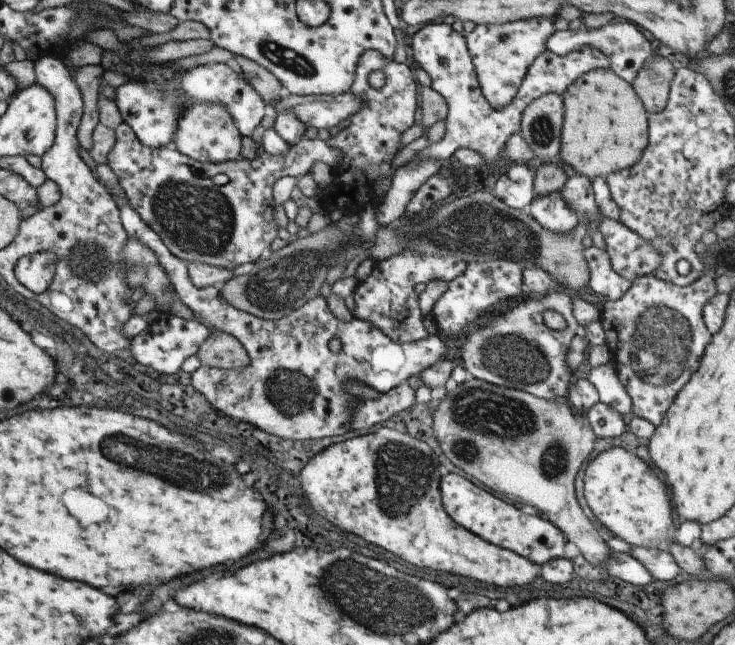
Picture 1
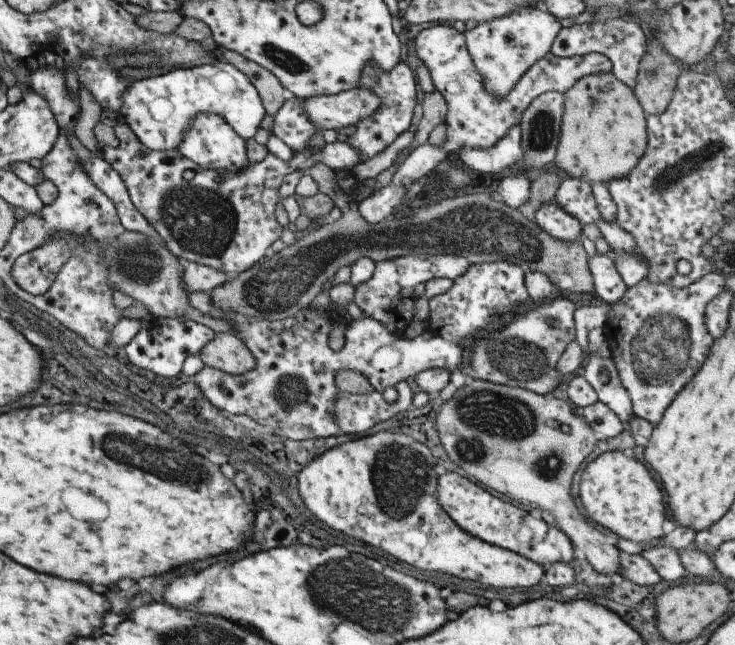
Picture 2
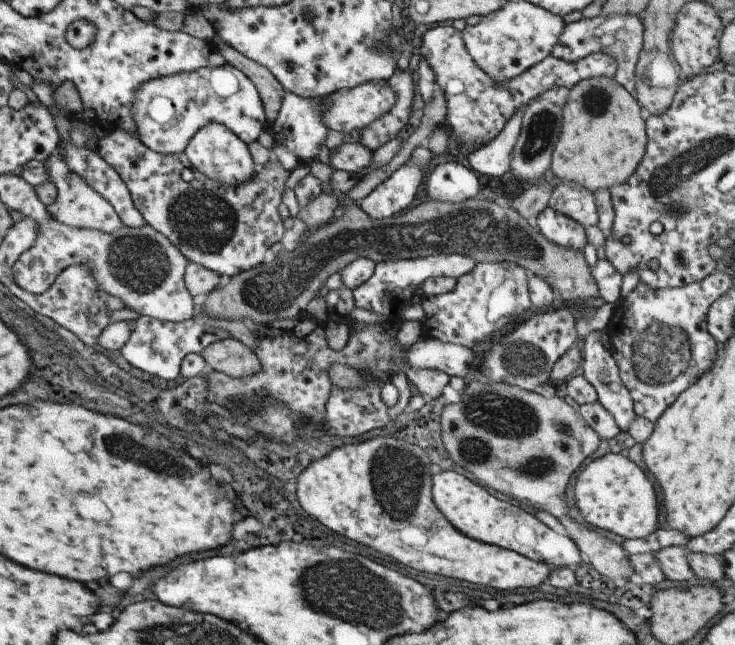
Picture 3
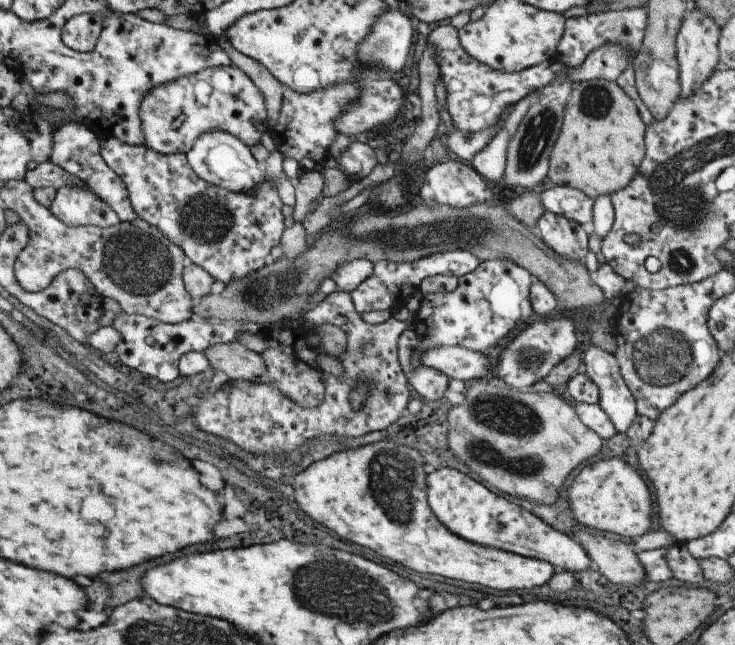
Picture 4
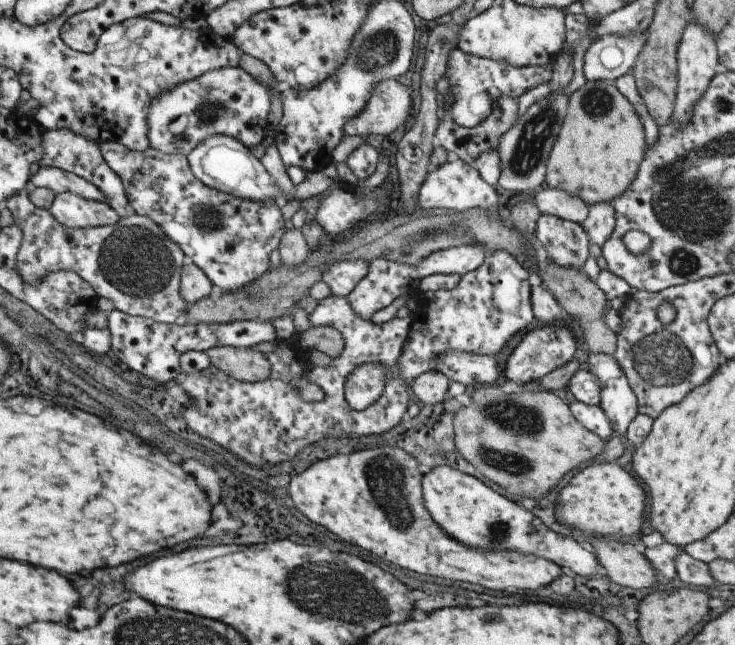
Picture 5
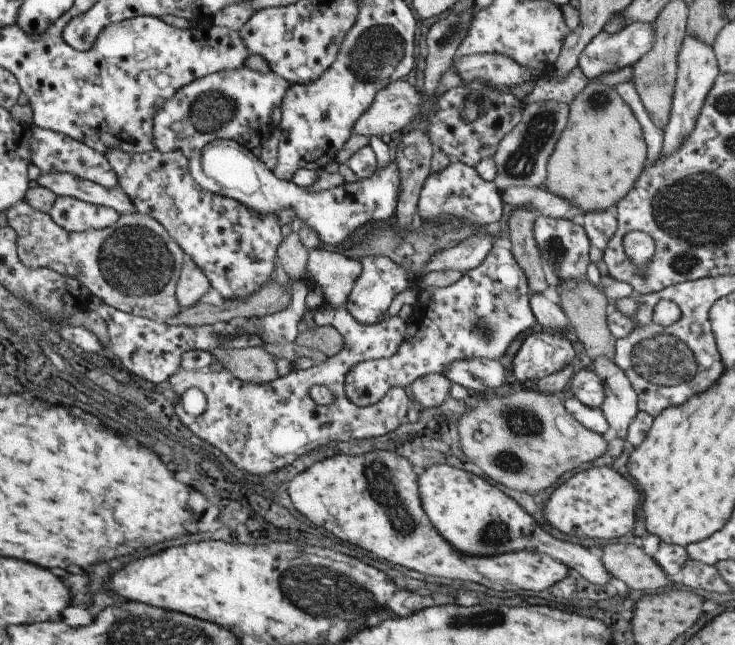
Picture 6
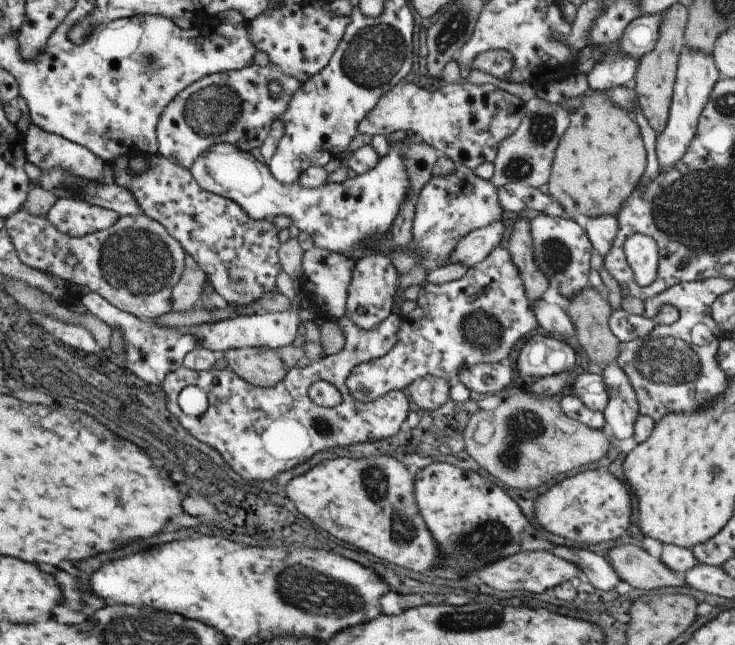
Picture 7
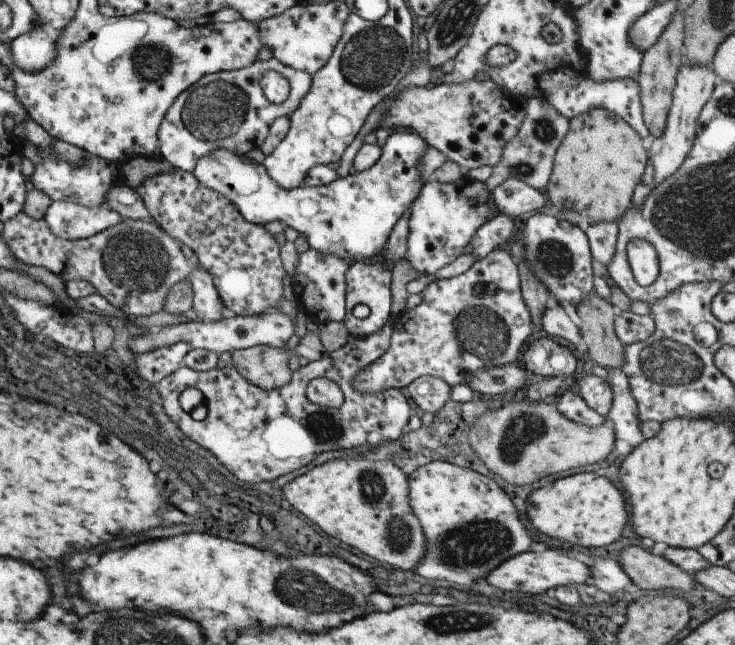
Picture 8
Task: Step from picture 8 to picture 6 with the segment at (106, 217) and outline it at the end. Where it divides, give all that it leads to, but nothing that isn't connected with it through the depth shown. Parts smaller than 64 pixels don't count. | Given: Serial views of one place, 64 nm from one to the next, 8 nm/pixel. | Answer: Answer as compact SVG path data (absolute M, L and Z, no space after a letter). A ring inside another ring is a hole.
M69 196L57 198L51 206L49 216L53 218L57 226L65 228L71 234L111 228L113 222L121 218L113 208L87 204L77 198L69 198Z

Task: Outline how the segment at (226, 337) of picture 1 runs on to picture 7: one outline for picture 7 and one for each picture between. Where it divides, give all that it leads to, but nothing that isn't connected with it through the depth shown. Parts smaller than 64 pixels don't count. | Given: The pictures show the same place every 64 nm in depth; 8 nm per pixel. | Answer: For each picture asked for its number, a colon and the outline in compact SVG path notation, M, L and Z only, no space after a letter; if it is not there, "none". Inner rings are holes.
2: M217 334L217 338L201 348L199 356L205 368L209 366L231 376L247 374L257 366L257 360L249 352L249 348L233 334Z
3: M233 338L213 342L201 352L203 360L207 362L207 368L219 374L227 374L235 380L249 378L257 372L261 372L261 362L255 356L255 352L247 350L243 344L239 344Z
4: M239 342L211 346L203 354L209 360L211 368L225 372L231 382L255 382L267 374L263 356L247 350Z
5: M211 348L207 356L225 376L239 382L265 382L271 378L271 362L257 348Z
6: M261 346L253 348L215 348L213 358L223 364L235 378L247 384L269 384L279 378L275 356L265 352Z
7: M269 348L227 350L221 356L225 358L229 370L257 388L273 388L287 376L285 364L277 352Z

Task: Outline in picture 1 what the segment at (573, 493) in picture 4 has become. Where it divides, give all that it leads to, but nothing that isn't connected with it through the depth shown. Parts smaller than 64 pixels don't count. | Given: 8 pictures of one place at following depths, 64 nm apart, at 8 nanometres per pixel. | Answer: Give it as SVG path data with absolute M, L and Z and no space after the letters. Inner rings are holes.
M611 448L593 458L583 472L583 498L595 520L611 530L615 538L629 542L633 548L655 548L669 552L679 568L687 574L703 576L707 572L703 558L695 550L673 544L673 538L669 538L665 532L671 524L671 504L665 494L665 486L657 480L655 472L633 452Z

